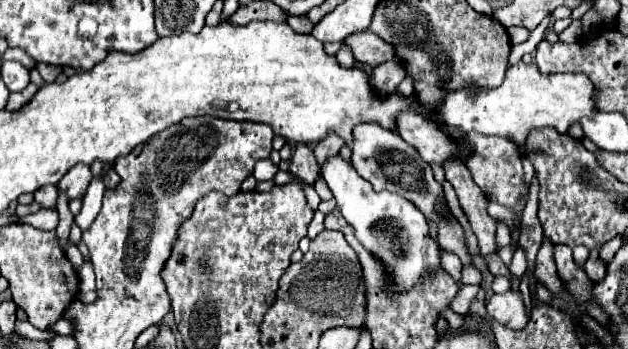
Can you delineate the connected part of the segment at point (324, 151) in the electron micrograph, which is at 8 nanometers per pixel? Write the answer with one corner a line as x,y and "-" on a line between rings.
329,131
329,135
327,135
323,141
319,141
317,147
315,147
315,157
317,157
319,165
321,165
329,155
337,155
341,147
343,147
343,139
341,139
337,133

